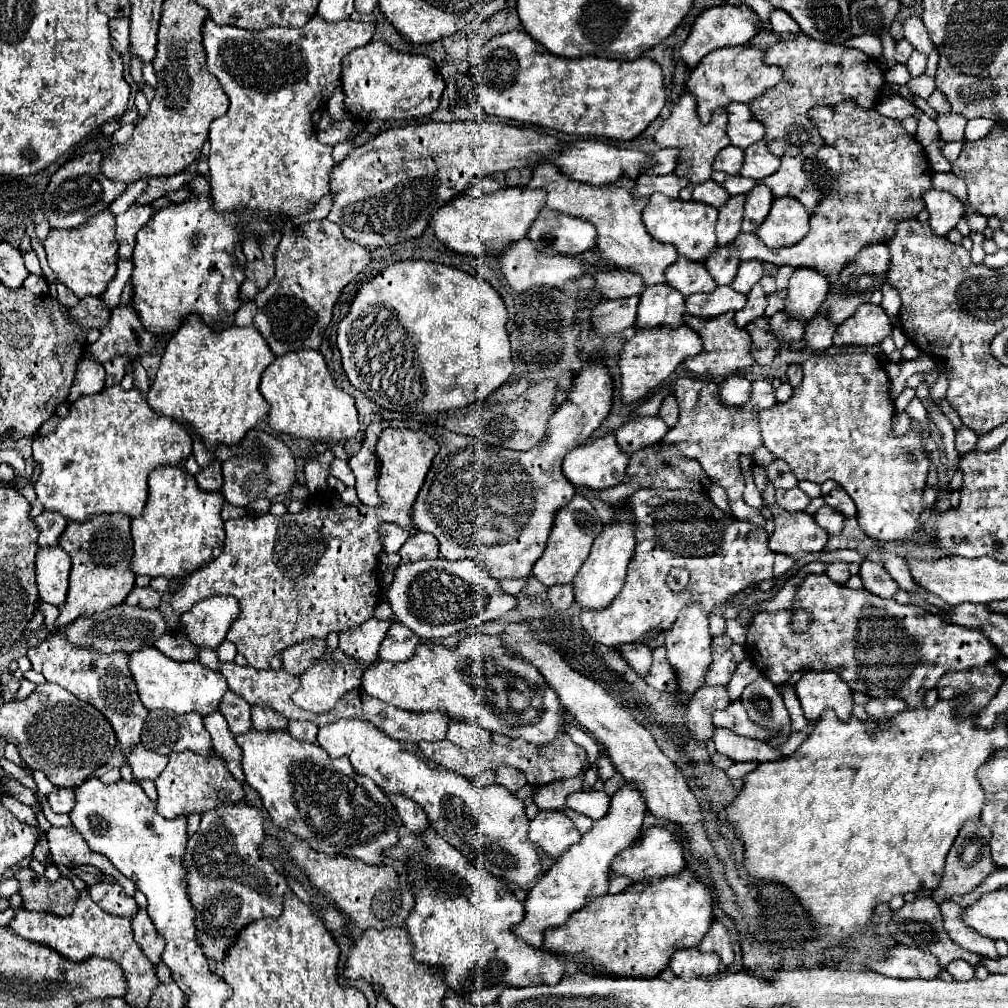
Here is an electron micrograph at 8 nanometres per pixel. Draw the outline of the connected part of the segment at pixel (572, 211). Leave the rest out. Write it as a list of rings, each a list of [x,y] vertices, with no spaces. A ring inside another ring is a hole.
[[[543,163],[533,169],[533,177],[529,181],[529,187],[541,187],[547,191],[547,207],[561,211],[565,215],[573,215],[579,219],[585,219],[593,223],[599,231],[597,239],[597,251],[601,255],[601,261],[617,265],[621,269],[633,269],[639,273],[645,281],[645,285],[665,283],[663,271],[667,265],[675,263],[677,251],[675,247],[661,243],[653,239],[643,221],[641,211],[647,205],[647,197],[633,197],[633,181],[631,179],[619,179],[609,185],[589,185],[581,181],[573,181],[567,177],[559,167]]]

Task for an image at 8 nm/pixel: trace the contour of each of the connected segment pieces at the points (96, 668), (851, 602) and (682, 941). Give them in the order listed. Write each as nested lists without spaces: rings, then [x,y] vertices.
[[[63,631],[47,637],[41,645],[31,647],[27,651],[27,657],[37,673],[41,673],[49,683],[57,683],[69,693],[73,693],[77,699],[83,699],[91,703],[95,709],[103,711],[103,715],[111,721],[111,727],[117,733],[117,739],[121,743],[123,753],[129,751],[131,745],[139,743],[139,733],[143,727],[143,721],[147,717],[147,709],[143,707],[135,679],[129,671],[129,653],[125,651],[113,651],[105,655],[103,651],[85,647],[85,645],[73,645]]]
[[[807,575],[795,589],[793,609],[805,609],[813,617],[811,627],[803,635],[795,635],[789,629],[789,609],[781,609],[777,613],[757,613],[747,629],[747,655],[766,677],[773,673],[792,675],[801,669],[807,671],[815,667],[815,671],[821,669],[841,675],[853,691],[861,691],[869,697],[901,695],[909,707],[917,707],[923,703],[925,691],[933,689],[943,673],[993,665],[1001,657],[999,647],[995,647],[995,643],[981,629],[947,623],[941,615],[929,613],[917,605],[899,605],[893,599],[881,599],[865,589],[855,591],[849,587],[839,587],[837,583],[831,583],[827,575]]]
[[[685,867],[677,875],[631,883],[621,893],[605,893],[575,911],[563,927],[547,929],[543,947],[575,955],[619,977],[657,977],[677,949],[697,947],[713,925],[713,893]]]

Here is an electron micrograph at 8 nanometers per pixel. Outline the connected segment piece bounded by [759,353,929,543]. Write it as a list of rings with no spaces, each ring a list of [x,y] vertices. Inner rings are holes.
[[[837,353],[837,355],[811,355],[805,363],[803,363],[803,381],[799,387],[795,387],[793,395],[789,401],[785,403],[775,403],[773,407],[769,409],[763,409],[759,411],[759,425],[761,425],[761,435],[763,435],[763,445],[777,457],[777,459],[783,459],[793,475],[799,479],[799,481],[813,481],[813,483],[823,483],[827,479],[833,479],[837,481],[847,493],[849,497],[855,501],[857,505],[857,521],[859,521],[859,527],[861,531],[871,537],[871,539],[877,539],[877,541],[893,541],[893,539],[911,539],[911,541],[917,541],[917,543],[925,543],[925,533],[923,533],[923,527],[919,525],[919,515],[923,511],[923,505],[921,505],[921,495],[923,495],[923,489],[925,489],[925,479],[927,479],[927,473],[929,473],[929,457],[927,457],[927,451],[923,449],[923,439],[921,439],[921,433],[917,431],[907,431],[905,435],[897,437],[895,431],[893,431],[893,419],[895,419],[895,405],[891,405],[891,381],[881,365],[881,361],[871,355],[871,353]]]

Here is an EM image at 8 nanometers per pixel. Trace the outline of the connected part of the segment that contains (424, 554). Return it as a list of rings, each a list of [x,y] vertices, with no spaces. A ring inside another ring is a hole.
[[[415,533],[409,537],[403,547],[399,549],[403,561],[417,561],[417,559],[437,559],[439,557],[439,541],[429,533]]]

